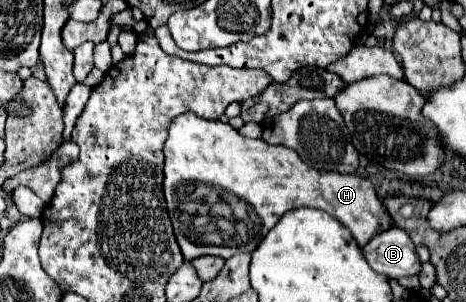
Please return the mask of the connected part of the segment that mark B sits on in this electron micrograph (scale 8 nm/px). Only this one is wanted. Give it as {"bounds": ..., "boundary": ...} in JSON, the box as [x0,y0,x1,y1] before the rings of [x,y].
{"bounds":[362,227,422,279],"boundary":[[[392,227],[376,235],[362,251],[368,265],[390,279],[418,275],[422,267],[414,243],[400,227]]]}

